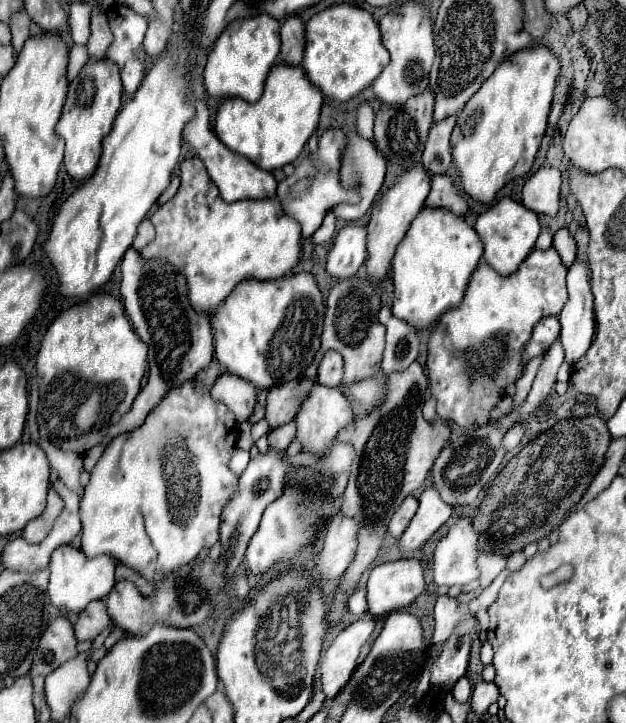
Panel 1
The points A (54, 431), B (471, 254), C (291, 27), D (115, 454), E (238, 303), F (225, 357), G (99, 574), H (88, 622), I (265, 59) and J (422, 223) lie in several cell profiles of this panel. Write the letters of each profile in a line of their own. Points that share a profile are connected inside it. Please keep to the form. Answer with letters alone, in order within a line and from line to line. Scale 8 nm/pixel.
A
B J
C
D
E F
G
H
I

